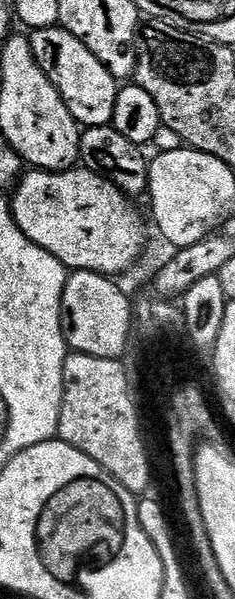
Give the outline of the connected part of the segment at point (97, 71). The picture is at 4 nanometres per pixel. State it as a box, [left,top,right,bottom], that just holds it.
[29,25,120,129]

